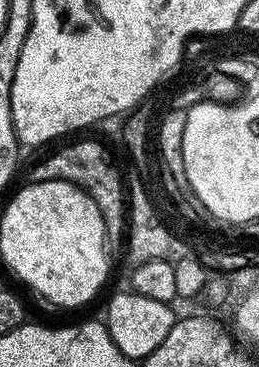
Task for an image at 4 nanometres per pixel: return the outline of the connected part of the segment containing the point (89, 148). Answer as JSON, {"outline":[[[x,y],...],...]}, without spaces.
{"outline":[[[73,142],[54,154],[49,154],[27,176],[29,182],[70,182],[77,186],[95,204],[99,204],[99,212],[105,225],[105,253],[110,256],[119,255],[123,250],[123,239],[127,234],[127,186],[121,183],[121,174],[113,167],[109,154],[101,142]]]}

